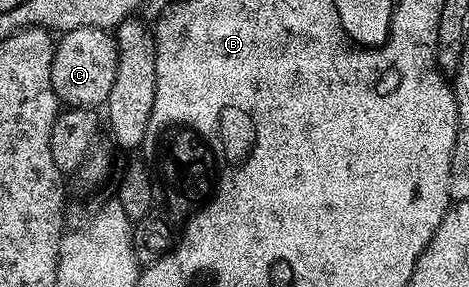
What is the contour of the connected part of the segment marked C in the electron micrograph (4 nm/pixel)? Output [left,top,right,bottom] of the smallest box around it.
[53,27,118,109]

